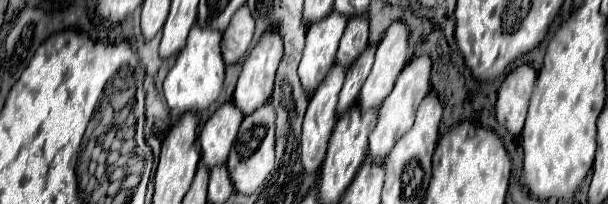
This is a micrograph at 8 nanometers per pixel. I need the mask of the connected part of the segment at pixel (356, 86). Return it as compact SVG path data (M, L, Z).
M371 44L347 70L347 76L345 76L345 84L343 84L343 90L339 94L339 104L337 104L337 112L343 114L345 110L349 110L357 96L359 96L359 90L365 82L365 78L369 76L369 70L371 70L371 64L373 64L373 56L375 56L375 46Z

